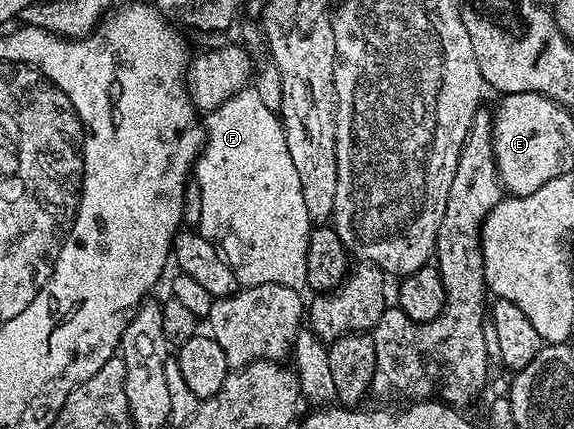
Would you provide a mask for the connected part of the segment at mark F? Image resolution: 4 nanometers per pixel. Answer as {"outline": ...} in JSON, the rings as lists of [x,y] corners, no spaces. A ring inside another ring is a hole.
{"outline":[[[246,87],[229,97],[219,108],[210,110],[204,118],[203,127],[205,143],[193,172],[195,183],[200,187],[198,233],[221,250],[240,286],[279,284],[302,292],[307,287],[307,247],[313,222],[304,204],[299,176],[289,155],[280,116],[264,106],[255,87]]]}

